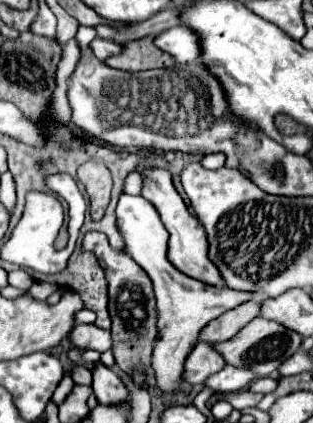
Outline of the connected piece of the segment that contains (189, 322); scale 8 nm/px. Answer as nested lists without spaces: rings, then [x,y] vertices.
[[[121,195],[117,203],[117,229],[125,241],[125,251],[131,255],[151,277],[157,297],[157,311],[159,311],[159,335],[155,339],[153,349],[153,371],[157,377],[157,385],[163,391],[175,391],[181,373],[183,363],[191,349],[197,345],[199,331],[211,321],[217,319],[221,313],[249,301],[253,293],[235,291],[229,287],[213,287],[205,285],[203,281],[197,281],[193,277],[187,277],[185,273],[177,271],[173,263],[167,259],[167,231],[163,229],[163,223],[155,211],[155,207],[145,201],[141,195]]]

